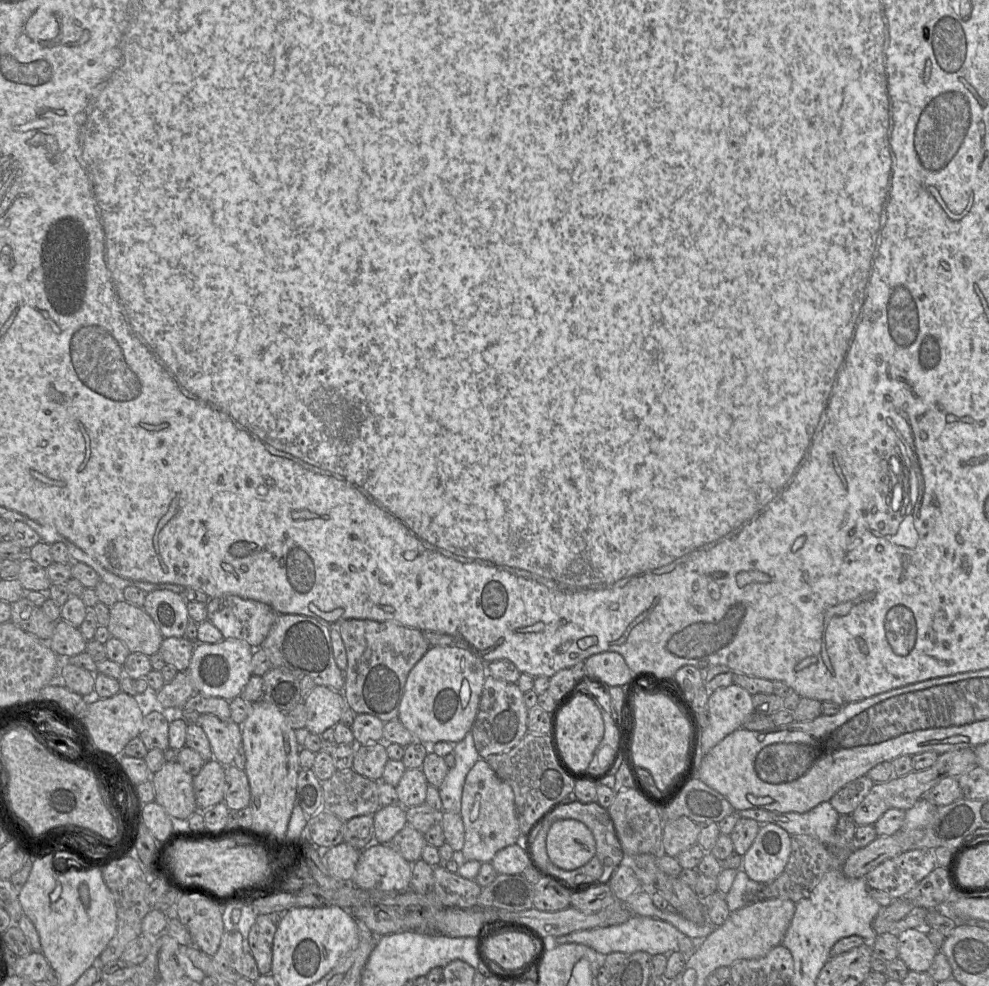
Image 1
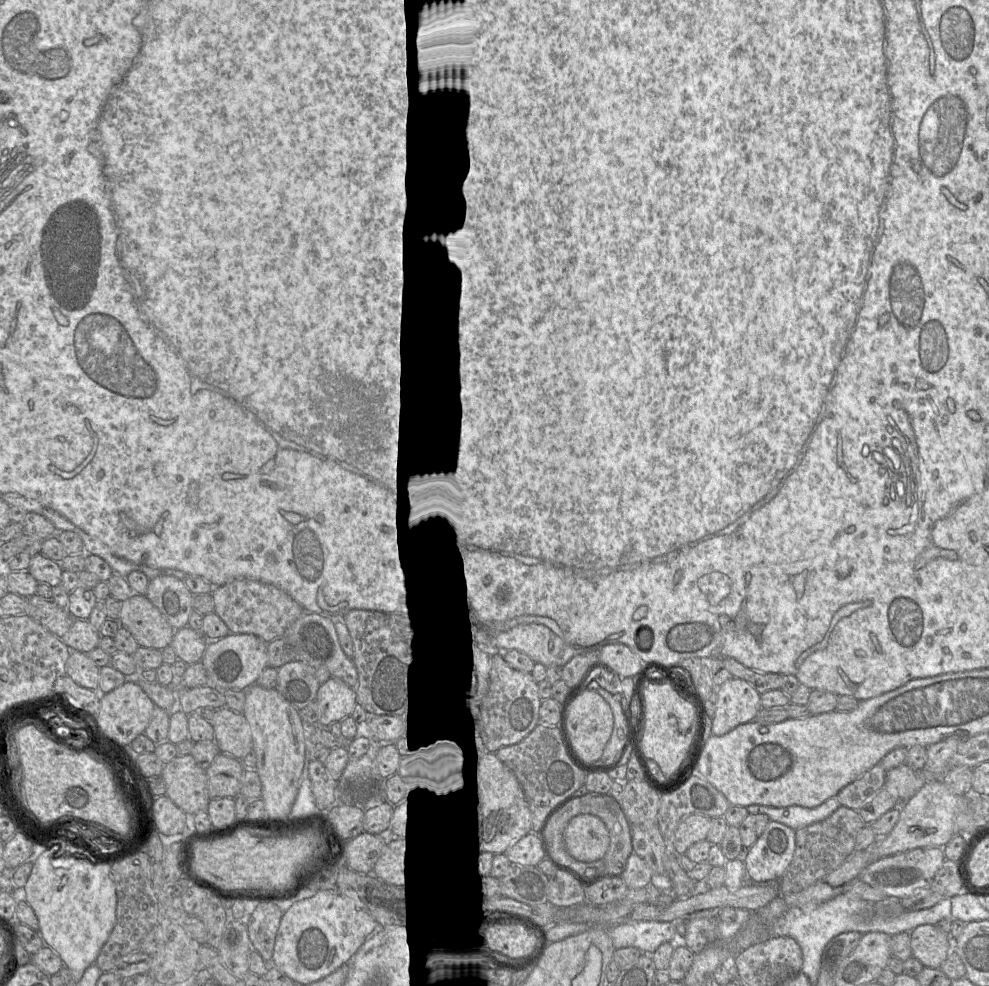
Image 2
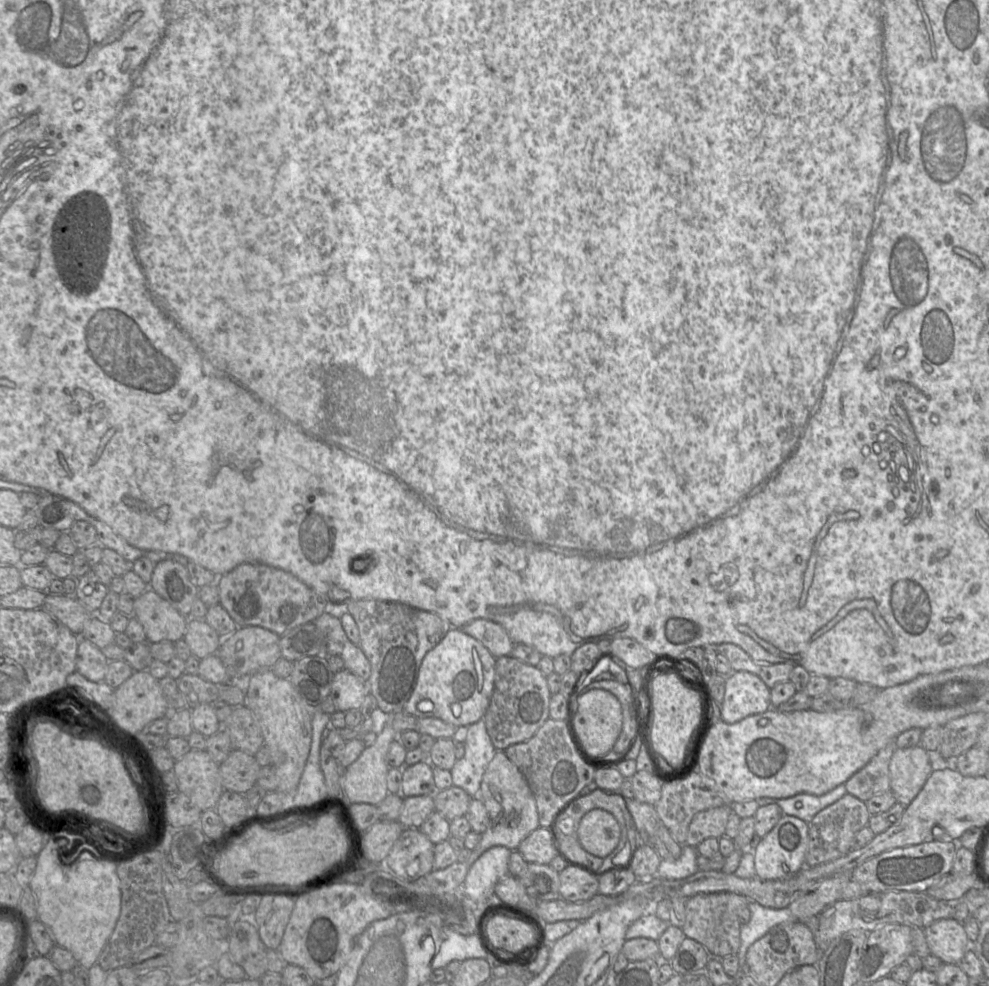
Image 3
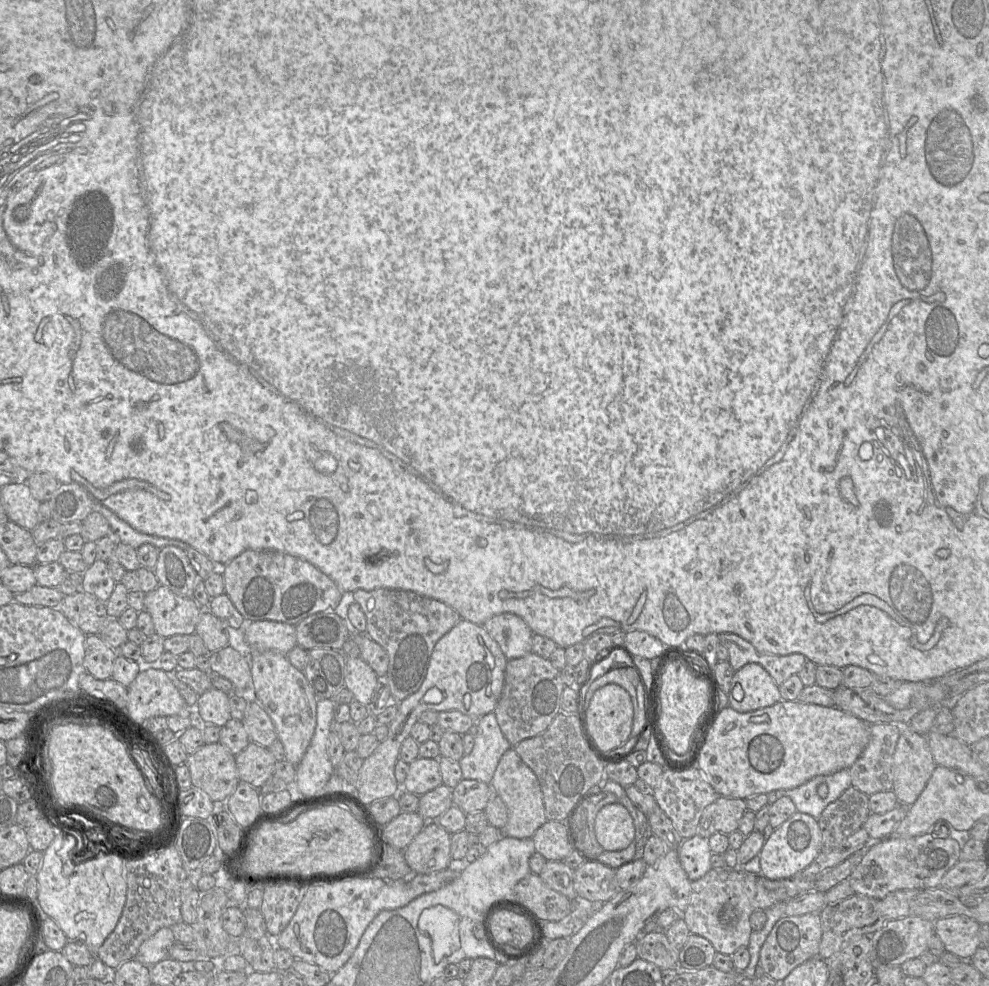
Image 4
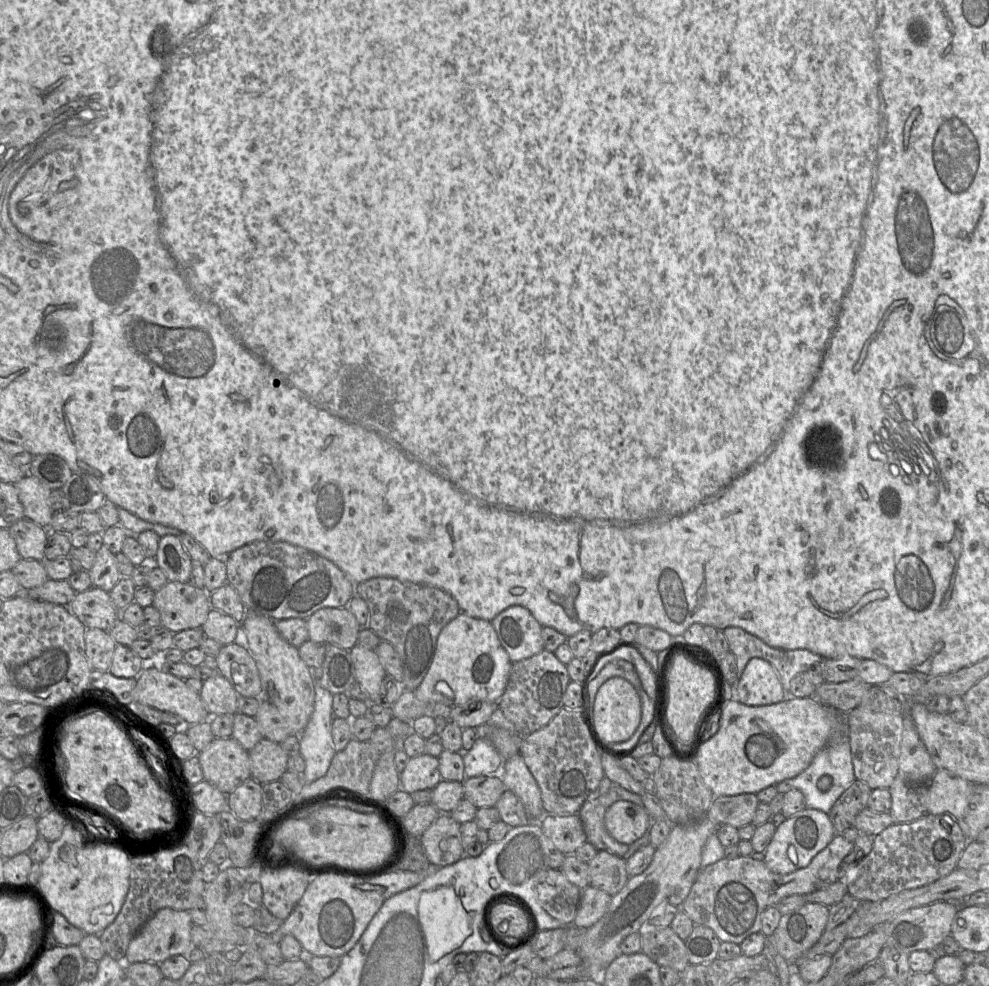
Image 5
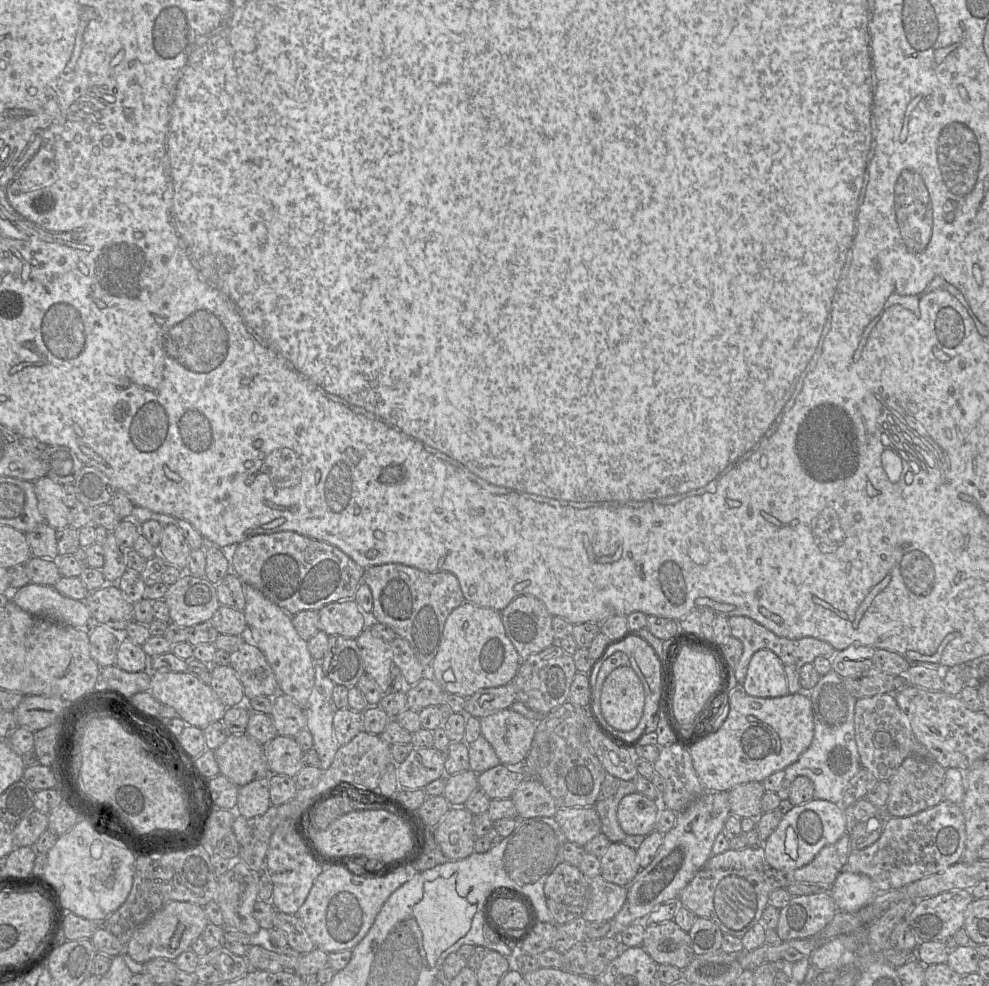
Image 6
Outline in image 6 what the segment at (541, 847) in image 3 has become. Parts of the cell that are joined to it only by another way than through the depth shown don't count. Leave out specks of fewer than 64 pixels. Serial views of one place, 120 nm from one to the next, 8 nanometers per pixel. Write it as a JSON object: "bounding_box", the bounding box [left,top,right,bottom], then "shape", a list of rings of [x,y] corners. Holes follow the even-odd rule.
{"bounding_box":[553,806,602,847],"shape":[[[594,806],[559,808],[553,817],[567,841],[582,847],[602,833],[601,821]]]}

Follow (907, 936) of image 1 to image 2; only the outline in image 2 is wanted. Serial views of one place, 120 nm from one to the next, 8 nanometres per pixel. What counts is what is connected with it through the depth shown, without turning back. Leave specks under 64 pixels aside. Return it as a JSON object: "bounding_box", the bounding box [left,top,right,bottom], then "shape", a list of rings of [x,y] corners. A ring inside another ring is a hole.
{"bounding_box":[910,924,953,968],"shape":[[[924,924],[910,932],[912,956],[924,967],[939,968],[953,949],[953,939],[937,925]]]}

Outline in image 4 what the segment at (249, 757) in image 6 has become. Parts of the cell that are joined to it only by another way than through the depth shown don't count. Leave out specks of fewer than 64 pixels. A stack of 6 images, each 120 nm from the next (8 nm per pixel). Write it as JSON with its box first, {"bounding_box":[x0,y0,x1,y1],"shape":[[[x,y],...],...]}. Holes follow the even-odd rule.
{"bounding_box":[188,743,240,805],"shape":[[[220,743],[205,744],[188,756],[192,785],[223,805],[240,782],[235,756]]]}

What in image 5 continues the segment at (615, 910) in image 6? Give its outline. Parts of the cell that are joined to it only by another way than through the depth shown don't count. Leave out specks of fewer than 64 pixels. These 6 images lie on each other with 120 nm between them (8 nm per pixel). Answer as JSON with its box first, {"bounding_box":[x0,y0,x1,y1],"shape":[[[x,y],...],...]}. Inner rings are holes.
{"bounding_box":[573,885,612,928],"shape":[[[588,885],[582,890],[580,903],[573,920],[577,928],[589,928],[606,913],[612,896],[607,892]]]}

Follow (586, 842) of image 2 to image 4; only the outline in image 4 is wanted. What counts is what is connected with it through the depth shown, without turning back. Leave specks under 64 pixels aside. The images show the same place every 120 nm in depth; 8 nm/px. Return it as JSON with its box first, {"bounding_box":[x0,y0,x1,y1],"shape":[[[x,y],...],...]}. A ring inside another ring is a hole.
{"bounding_box":[594,803,636,851],"shape":[[[612,803],[597,813],[594,833],[603,851],[619,851],[633,842],[636,831],[633,818],[626,807]]]}

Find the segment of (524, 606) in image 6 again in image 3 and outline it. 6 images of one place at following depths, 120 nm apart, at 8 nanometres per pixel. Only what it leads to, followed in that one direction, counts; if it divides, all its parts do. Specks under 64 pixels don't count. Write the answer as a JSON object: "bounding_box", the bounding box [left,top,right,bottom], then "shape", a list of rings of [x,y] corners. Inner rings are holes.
{"bounding_box":[460,619,514,658],"shape":[[[476,619],[460,629],[480,641],[495,658],[510,655],[514,647],[514,642],[506,630],[494,621]]]}

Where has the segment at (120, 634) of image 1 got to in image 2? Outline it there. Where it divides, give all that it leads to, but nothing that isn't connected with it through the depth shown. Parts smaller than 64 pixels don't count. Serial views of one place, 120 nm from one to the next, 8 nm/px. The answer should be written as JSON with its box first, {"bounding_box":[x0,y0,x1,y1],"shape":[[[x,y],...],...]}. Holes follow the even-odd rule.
{"bounding_box":[118,595,175,650],"shape":[[[133,595],[127,600],[122,601],[122,608],[118,620],[121,627],[127,629],[133,635],[140,647],[162,650],[171,644],[175,633],[175,629],[167,622],[146,595]]]}

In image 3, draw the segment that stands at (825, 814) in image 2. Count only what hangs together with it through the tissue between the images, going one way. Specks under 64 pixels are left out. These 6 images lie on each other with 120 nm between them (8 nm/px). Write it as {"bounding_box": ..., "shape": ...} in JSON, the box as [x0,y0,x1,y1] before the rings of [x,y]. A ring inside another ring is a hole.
{"bounding_box":[756,784,846,823],"shape":[[[841,784],[820,796],[801,793],[785,799],[764,797],[756,801],[759,807],[776,803],[780,806],[784,815],[794,816],[809,823],[818,812],[838,801],[846,793],[845,784]]]}

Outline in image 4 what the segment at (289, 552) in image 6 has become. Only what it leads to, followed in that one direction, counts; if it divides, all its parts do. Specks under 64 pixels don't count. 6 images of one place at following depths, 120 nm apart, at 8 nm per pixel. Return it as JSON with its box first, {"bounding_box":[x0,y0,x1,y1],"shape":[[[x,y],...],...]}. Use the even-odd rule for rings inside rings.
{"bounding_box":[218,549,343,625],"shape":[[[248,549],[224,566],[218,567],[221,568],[224,579],[224,593],[240,614],[251,621],[271,620],[297,625],[312,614],[335,610],[343,595],[336,583],[313,564],[279,551]]]}

